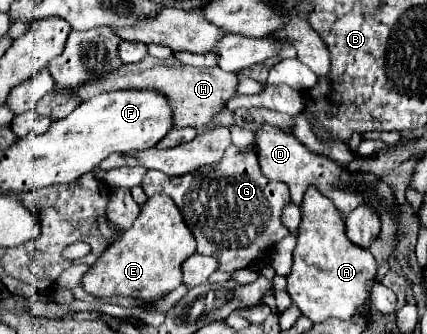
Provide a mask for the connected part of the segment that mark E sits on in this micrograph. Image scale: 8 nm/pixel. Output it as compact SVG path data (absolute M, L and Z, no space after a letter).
M156 194L140 206L134 224L124 230L82 278L84 290L94 296L132 296L152 302L182 282L182 262L196 252L196 240L178 206L166 194Z

